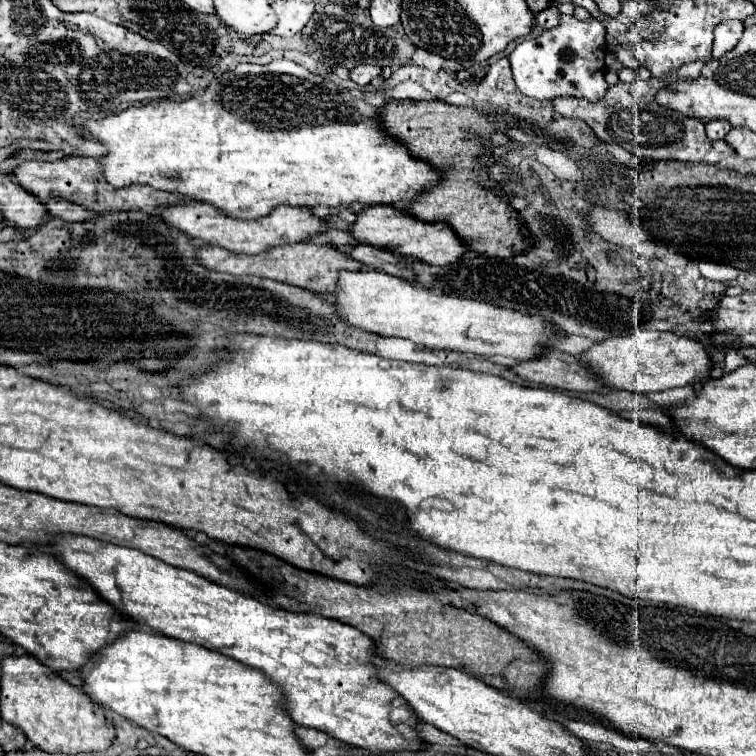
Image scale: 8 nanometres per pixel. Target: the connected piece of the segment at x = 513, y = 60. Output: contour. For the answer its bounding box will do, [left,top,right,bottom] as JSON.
[508,14,608,102]

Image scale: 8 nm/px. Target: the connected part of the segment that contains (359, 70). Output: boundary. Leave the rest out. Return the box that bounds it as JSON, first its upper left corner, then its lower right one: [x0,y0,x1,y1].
[350,66,380,86]

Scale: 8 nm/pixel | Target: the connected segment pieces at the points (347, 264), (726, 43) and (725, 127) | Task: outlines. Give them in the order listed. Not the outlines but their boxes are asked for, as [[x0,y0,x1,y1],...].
[[196,242,362,292],[712,20,742,58],[706,120,732,138]]

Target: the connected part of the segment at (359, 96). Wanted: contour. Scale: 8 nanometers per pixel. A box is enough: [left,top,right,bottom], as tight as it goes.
[78,60,438,220]

